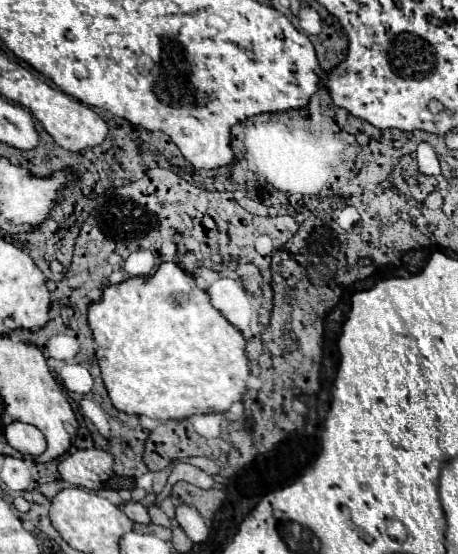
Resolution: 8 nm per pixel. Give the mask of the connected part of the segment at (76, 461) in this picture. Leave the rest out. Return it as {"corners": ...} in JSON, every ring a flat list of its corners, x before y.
{"corners":[[84,449,64,457,58,471,64,481,86,489,100,489,112,477,114,455,104,449]]}

